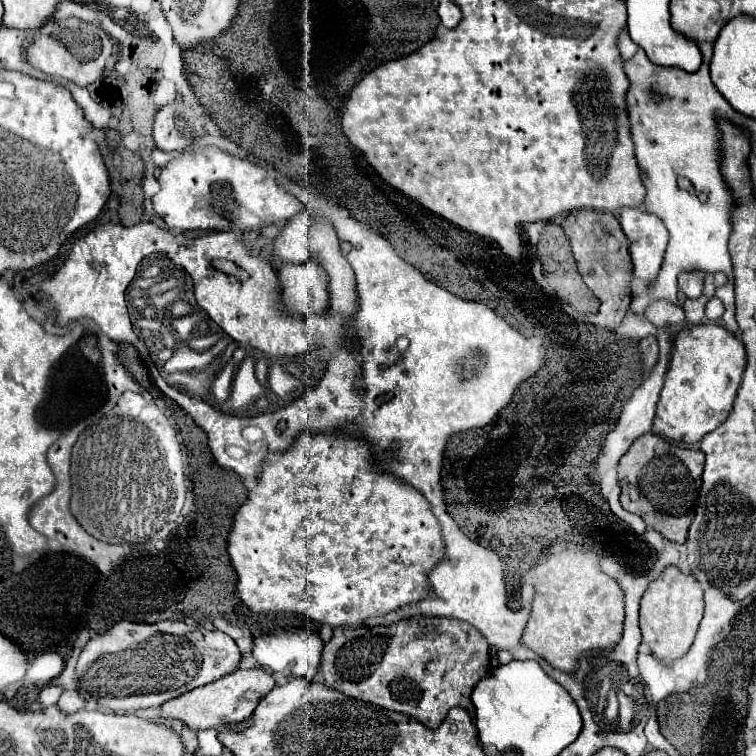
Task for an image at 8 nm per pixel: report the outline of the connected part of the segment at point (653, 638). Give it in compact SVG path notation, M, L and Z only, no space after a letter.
M666 567L658 579L654 579L640 603L640 629L642 641L646 641L652 653L660 659L676 659L688 651L694 641L698 623L704 613L704 591L692 573L684 573L678 567Z

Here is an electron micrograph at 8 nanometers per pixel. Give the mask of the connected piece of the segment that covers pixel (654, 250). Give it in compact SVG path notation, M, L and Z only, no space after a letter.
M624 207L620 211L620 225L628 239L632 275L636 279L644 279L646 285L652 283L660 271L666 251L666 227L658 221L658 217L632 207Z

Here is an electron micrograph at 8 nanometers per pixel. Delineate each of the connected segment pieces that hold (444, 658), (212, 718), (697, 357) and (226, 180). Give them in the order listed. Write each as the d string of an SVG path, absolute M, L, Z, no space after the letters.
M414 617L386 627L334 629L332 639L324 645L318 671L330 689L410 715L428 729L436 729L452 707L472 709L470 695L490 665L488 641L470 623Z
M236 669L234 673L228 673L226 677L192 689L190 693L184 693L182 697L170 699L162 705L162 717L174 717L184 721L184 725L190 725L194 729L206 729L206 727L218 727L228 723L244 721L252 715L260 699L264 699L274 687L274 677L264 669Z
M702 323L686 325L684 329L680 329L680 333L674 335L672 357L660 393L652 433L674 441L698 443L704 435L708 435L728 419L744 367L744 343L724 327L716 323Z
M214 145L200 147L198 151L186 151L174 157L166 167L160 169L158 183L160 191L152 197L154 211L172 231L262 231L264 227L280 225L306 209L298 197L282 189L272 177L266 175L266 171L262 171L260 165L248 159L238 159Z

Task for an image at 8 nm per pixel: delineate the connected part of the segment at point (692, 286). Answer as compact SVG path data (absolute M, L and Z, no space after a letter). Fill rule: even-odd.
M698 271L680 273L678 287L688 299L698 299L704 293L704 273L698 273Z

